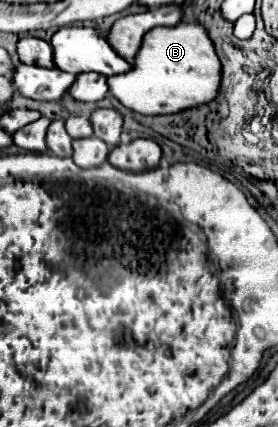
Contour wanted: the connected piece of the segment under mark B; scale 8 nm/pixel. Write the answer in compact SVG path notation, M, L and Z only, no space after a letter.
M176 24L170 28L154 28L144 36L142 48L136 54L136 64L126 74L108 78L110 92L130 110L158 116L176 114L186 108L206 104L216 98L220 88L220 60L214 44L200 24Z

